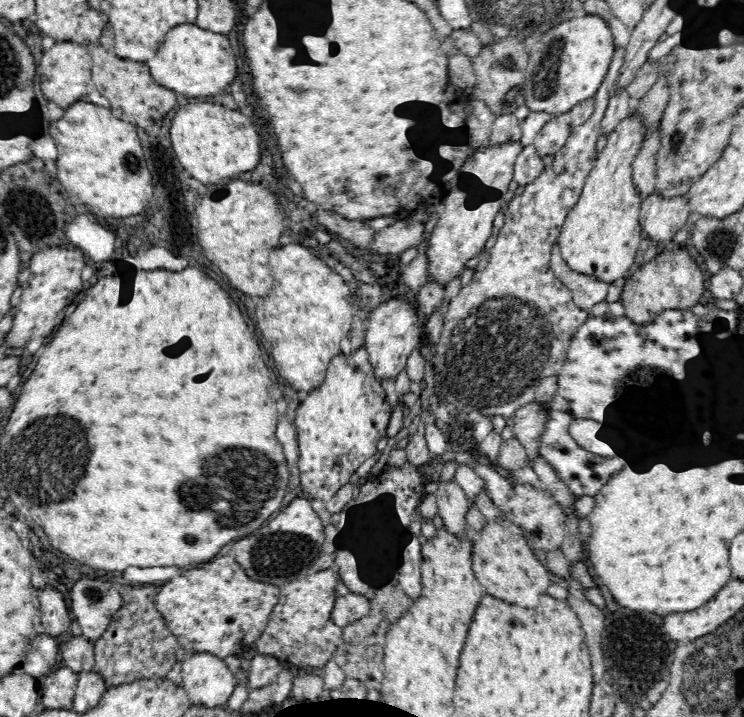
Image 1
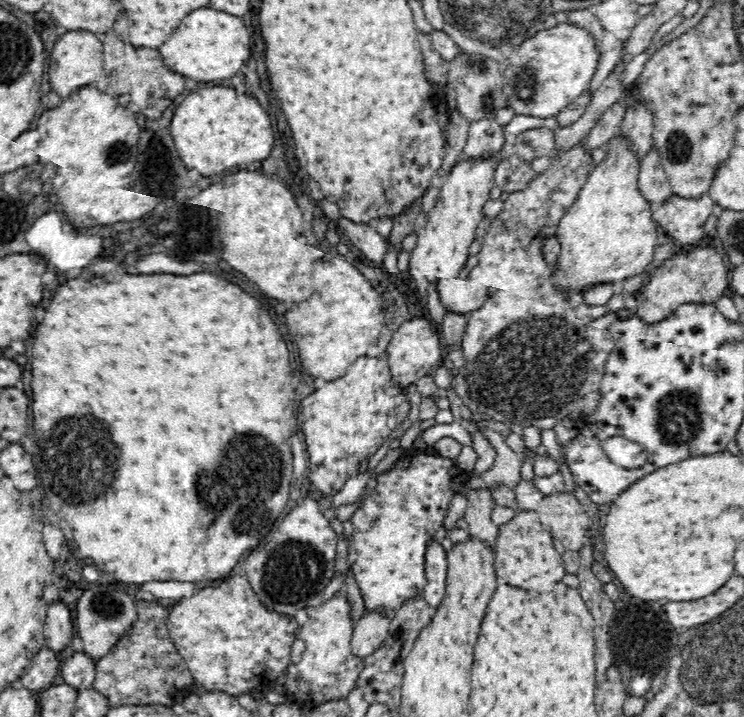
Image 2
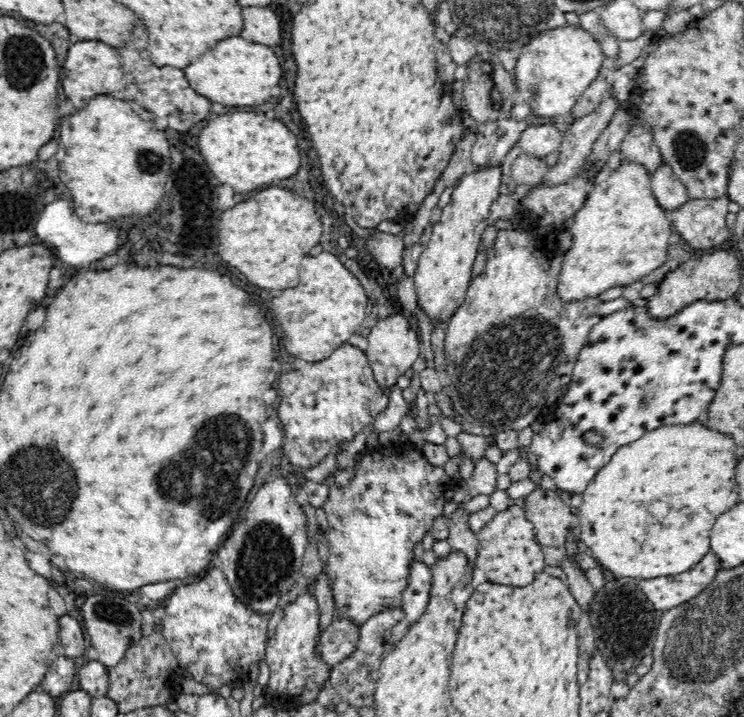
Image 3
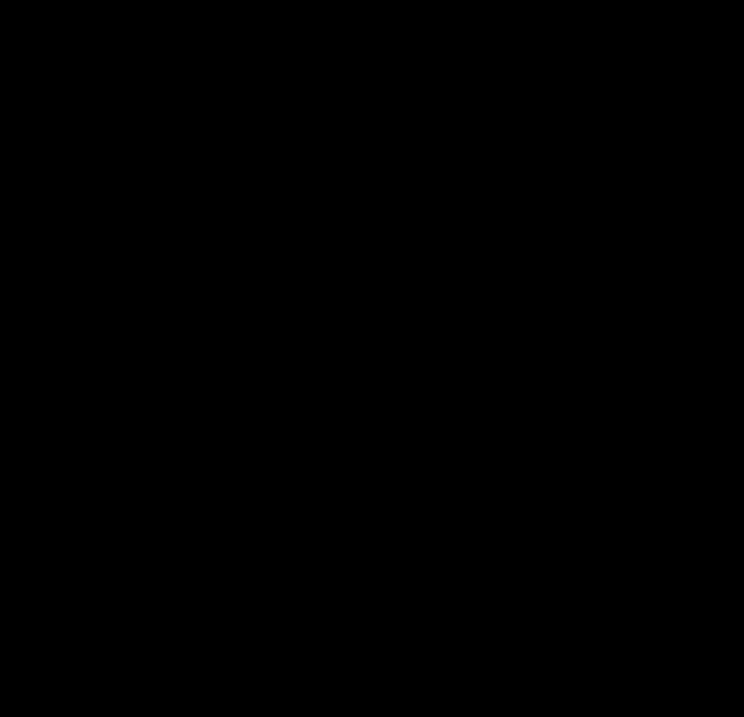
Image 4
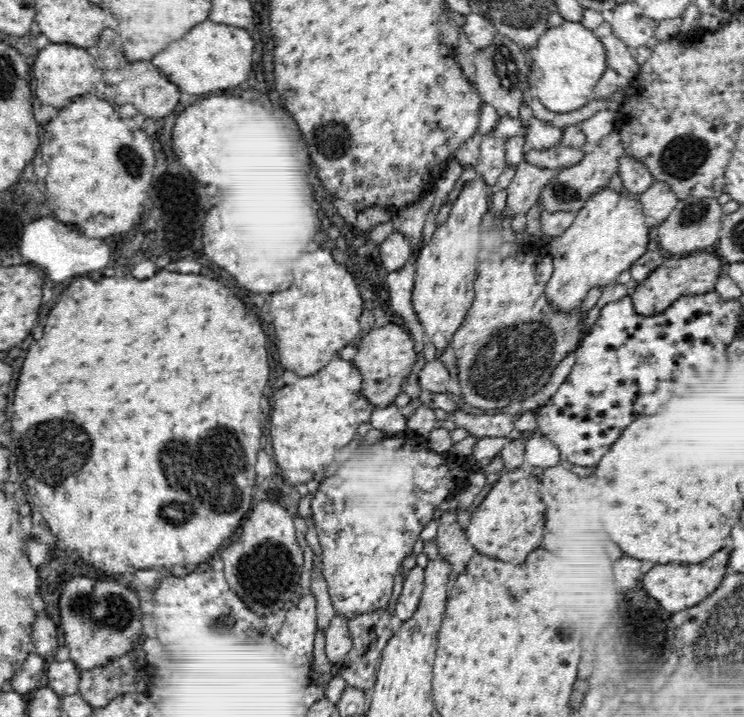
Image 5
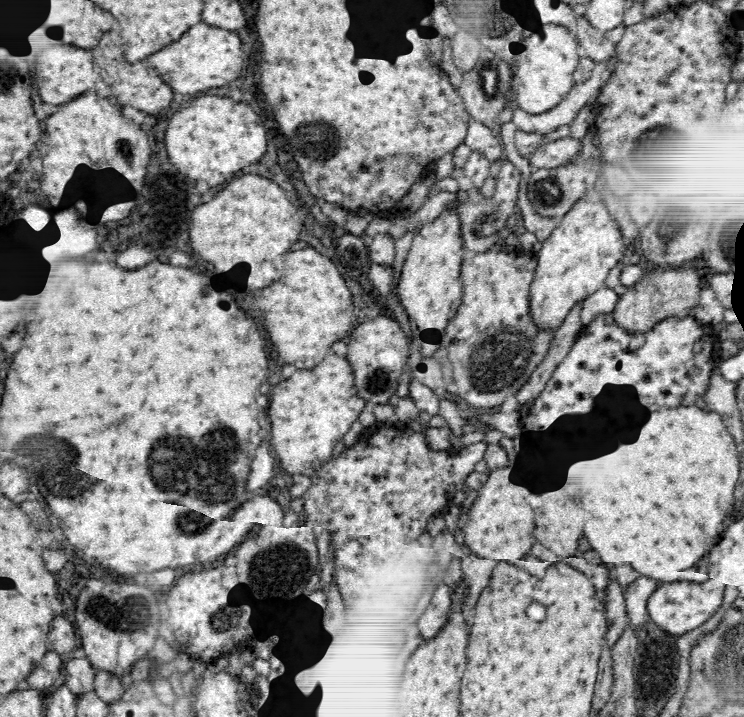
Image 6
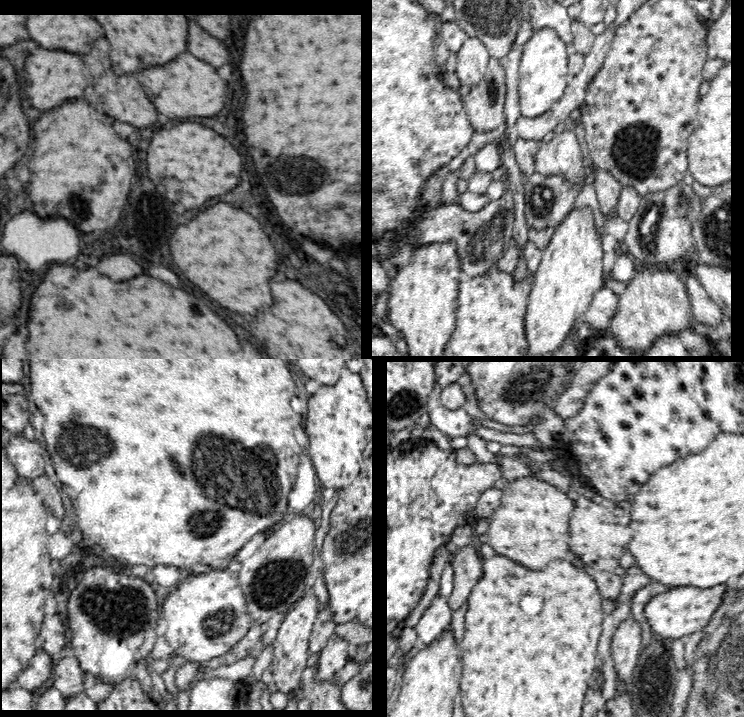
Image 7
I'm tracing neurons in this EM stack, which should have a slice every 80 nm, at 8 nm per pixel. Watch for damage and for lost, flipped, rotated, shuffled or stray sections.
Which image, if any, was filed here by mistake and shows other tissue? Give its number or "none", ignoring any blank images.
none

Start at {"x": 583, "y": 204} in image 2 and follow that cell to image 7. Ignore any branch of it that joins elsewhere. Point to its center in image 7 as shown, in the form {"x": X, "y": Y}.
{"x": 571, "y": 268}

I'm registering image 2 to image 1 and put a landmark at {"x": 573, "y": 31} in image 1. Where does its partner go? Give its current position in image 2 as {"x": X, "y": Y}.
{"x": 552, "y": 39}

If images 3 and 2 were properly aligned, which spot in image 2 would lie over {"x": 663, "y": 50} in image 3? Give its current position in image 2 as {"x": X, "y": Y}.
{"x": 659, "y": 46}

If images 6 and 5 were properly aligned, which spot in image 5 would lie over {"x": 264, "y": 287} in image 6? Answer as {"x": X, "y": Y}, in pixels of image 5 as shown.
{"x": 276, "y": 291}

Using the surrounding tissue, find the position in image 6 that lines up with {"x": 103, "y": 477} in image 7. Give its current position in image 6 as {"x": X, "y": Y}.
{"x": 92, "y": 496}

